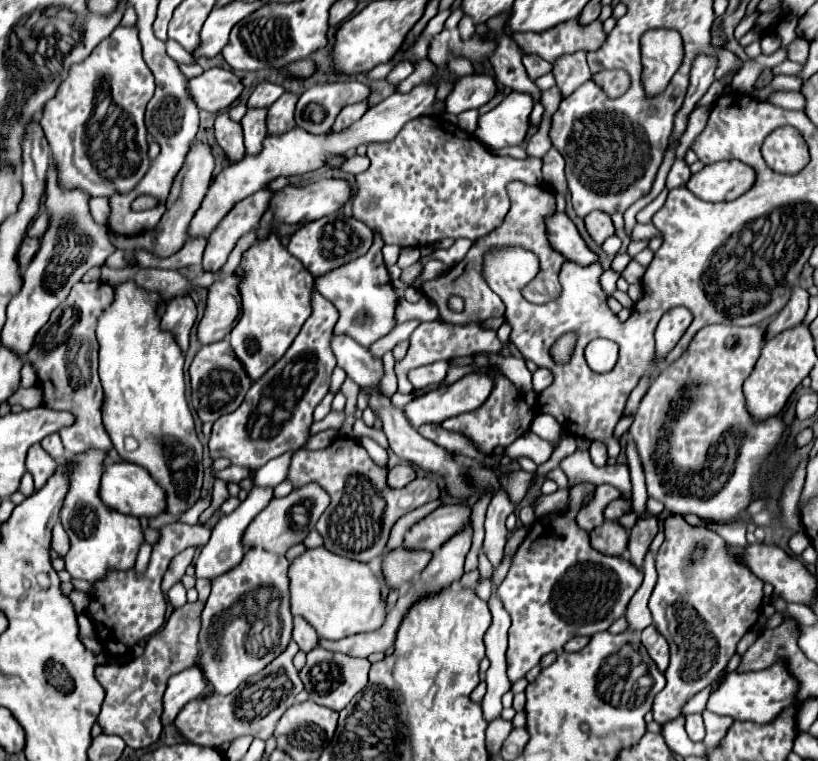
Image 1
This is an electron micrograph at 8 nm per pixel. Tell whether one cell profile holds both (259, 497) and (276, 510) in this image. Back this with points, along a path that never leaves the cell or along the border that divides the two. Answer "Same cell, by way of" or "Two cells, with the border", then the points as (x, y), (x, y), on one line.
Two cells, with the border (246, 550), (241, 543), (246, 528), (273, 497)

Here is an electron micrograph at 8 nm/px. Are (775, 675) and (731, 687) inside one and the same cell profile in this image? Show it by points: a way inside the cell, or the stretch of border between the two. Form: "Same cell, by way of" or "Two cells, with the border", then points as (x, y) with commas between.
Same cell, by way of (737, 682)

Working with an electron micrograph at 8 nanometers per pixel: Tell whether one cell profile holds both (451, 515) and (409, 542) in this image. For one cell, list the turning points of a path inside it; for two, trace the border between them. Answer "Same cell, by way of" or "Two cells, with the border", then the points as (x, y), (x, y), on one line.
Same cell, by way of (429, 522)

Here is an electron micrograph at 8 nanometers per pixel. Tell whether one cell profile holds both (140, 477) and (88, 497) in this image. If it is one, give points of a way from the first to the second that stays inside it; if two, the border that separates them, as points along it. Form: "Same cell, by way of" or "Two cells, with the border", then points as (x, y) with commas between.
Two cells, with the border (106, 463), (99, 489), (102, 502), (123, 515), (139, 518)

